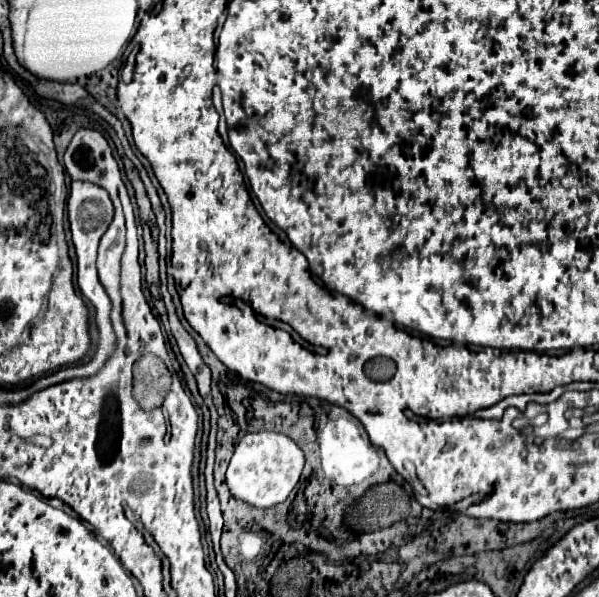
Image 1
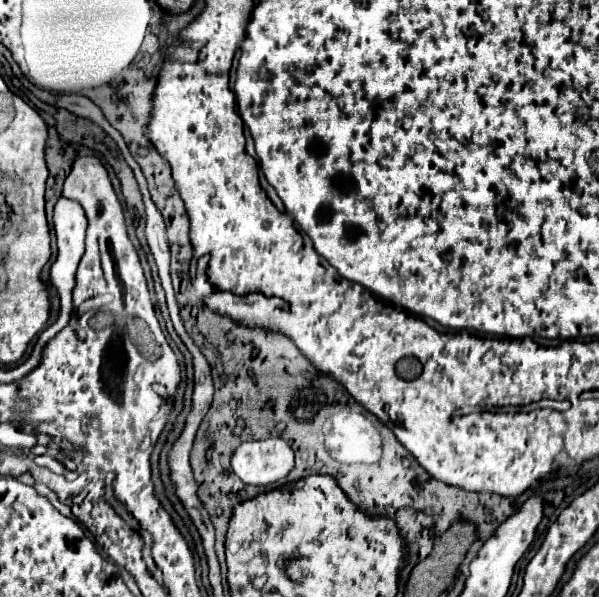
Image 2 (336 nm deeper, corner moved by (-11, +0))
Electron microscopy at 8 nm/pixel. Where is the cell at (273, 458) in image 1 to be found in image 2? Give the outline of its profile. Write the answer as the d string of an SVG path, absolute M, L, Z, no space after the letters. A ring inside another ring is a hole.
M284 439L244 441L230 457L232 471L246 485L268 485L294 469L294 453Z

